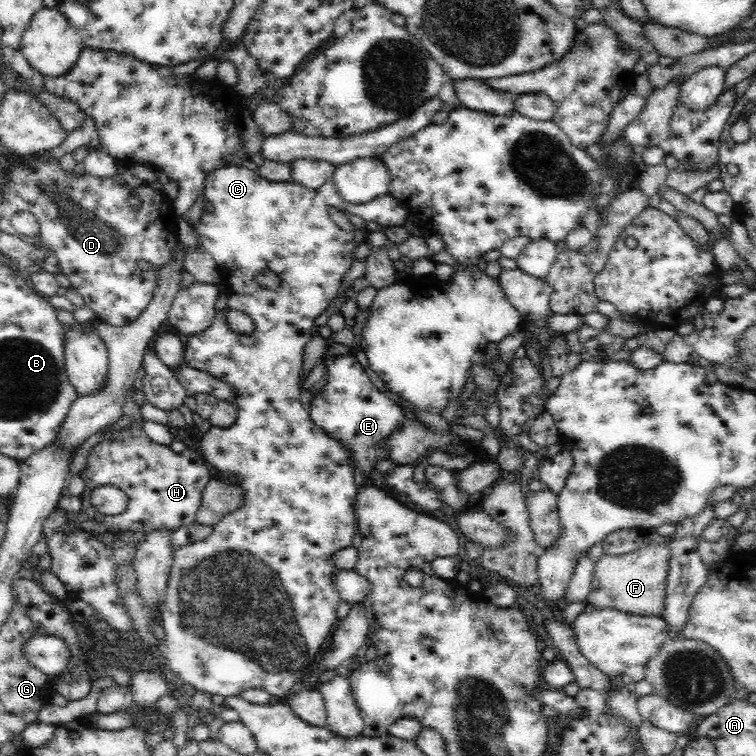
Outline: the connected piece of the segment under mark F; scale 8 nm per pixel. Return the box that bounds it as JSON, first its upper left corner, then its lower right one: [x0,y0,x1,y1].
[587,537,672,617]

